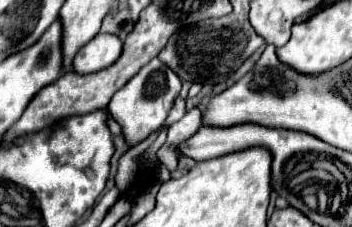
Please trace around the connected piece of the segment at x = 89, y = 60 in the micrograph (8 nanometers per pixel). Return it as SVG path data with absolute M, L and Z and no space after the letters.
M98 34L74 56L74 72L90 74L108 68L122 54L122 40L116 34Z

